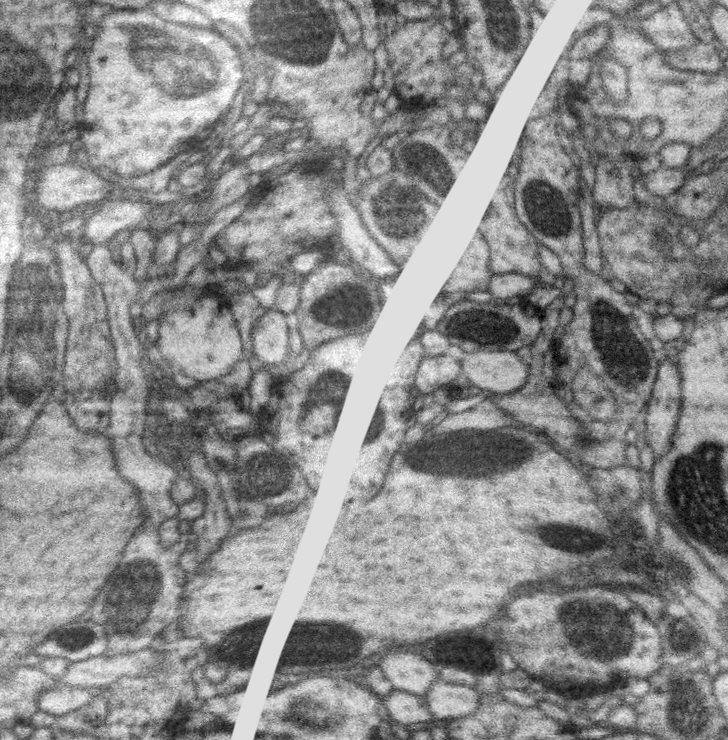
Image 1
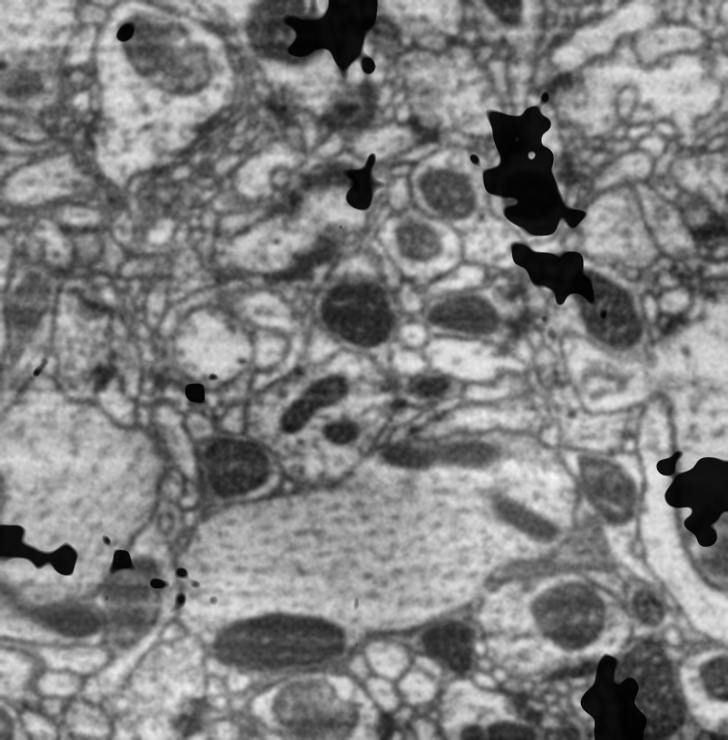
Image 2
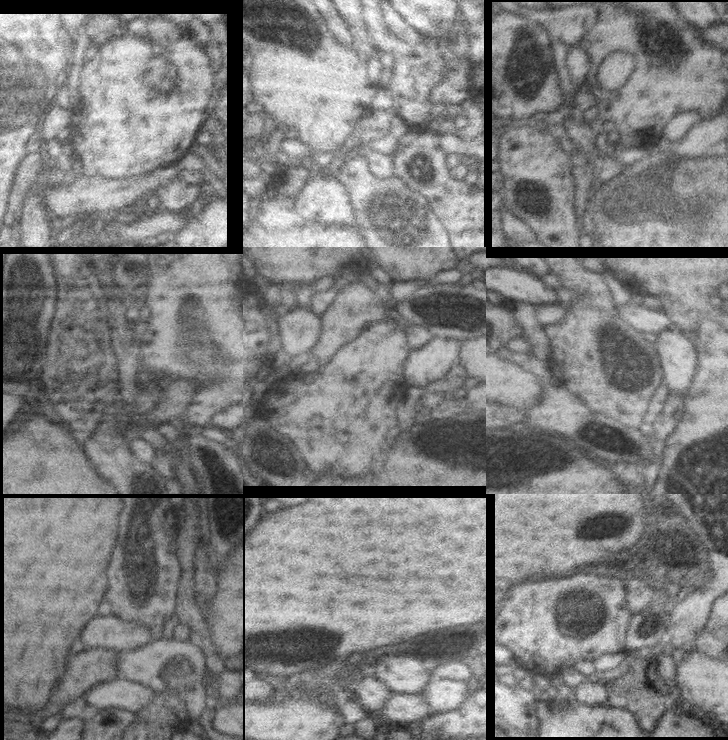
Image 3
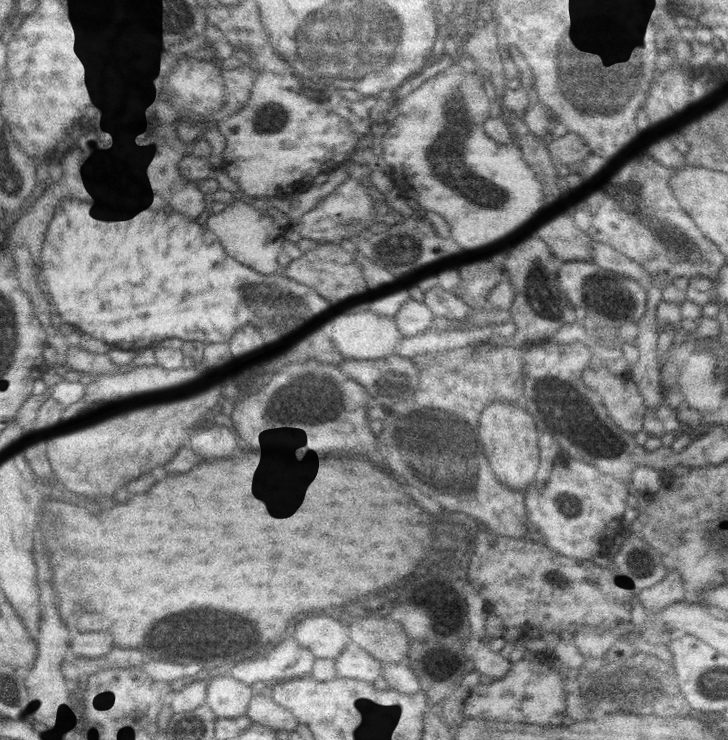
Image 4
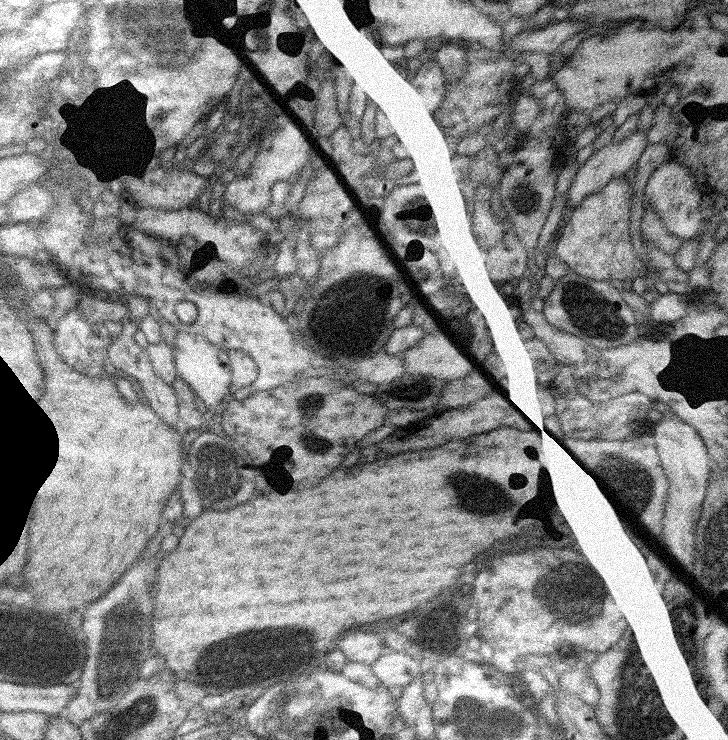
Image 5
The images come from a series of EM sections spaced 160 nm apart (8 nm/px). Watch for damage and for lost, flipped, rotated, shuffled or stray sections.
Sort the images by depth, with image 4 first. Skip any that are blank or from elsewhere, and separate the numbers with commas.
4, 5, 2, 1, 3

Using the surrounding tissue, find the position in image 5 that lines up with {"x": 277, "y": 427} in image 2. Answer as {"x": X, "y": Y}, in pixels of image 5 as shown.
{"x": 261, "y": 438}

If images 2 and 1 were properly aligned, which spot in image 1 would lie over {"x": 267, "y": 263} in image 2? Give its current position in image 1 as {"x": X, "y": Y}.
{"x": 245, "y": 251}

